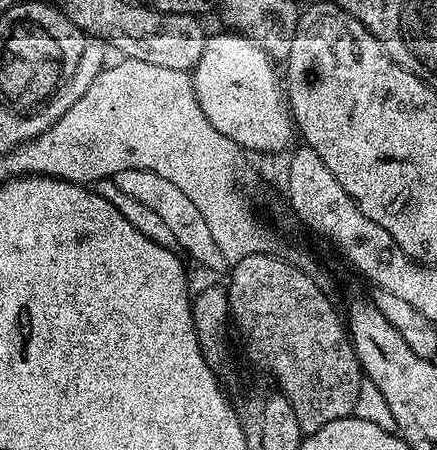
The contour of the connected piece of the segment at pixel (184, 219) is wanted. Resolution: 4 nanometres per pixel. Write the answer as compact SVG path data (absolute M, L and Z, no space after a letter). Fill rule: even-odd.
M132 169L131 171L119 171L111 178L115 187L121 188L126 195L131 195L131 199L139 199L146 207L151 207L163 223L167 223L171 235L175 235L177 249L190 262L198 261L205 269L210 269L213 273L224 274L230 268L231 262L223 259L223 254L219 252L219 247L215 243L215 238L211 236L211 231L207 227L207 222L203 220L203 215L195 211L191 199L171 183L171 179L163 179L160 175L155 175L155 171L143 171L142 169Z

